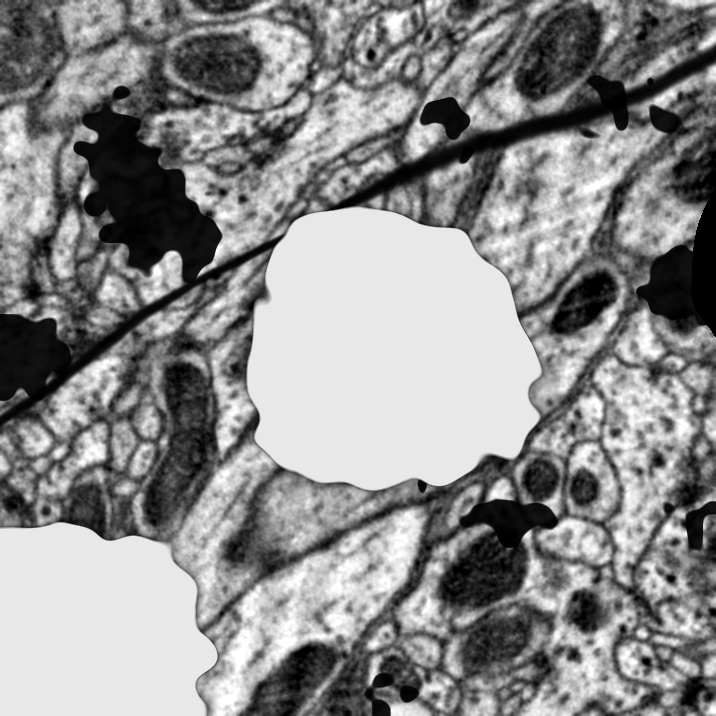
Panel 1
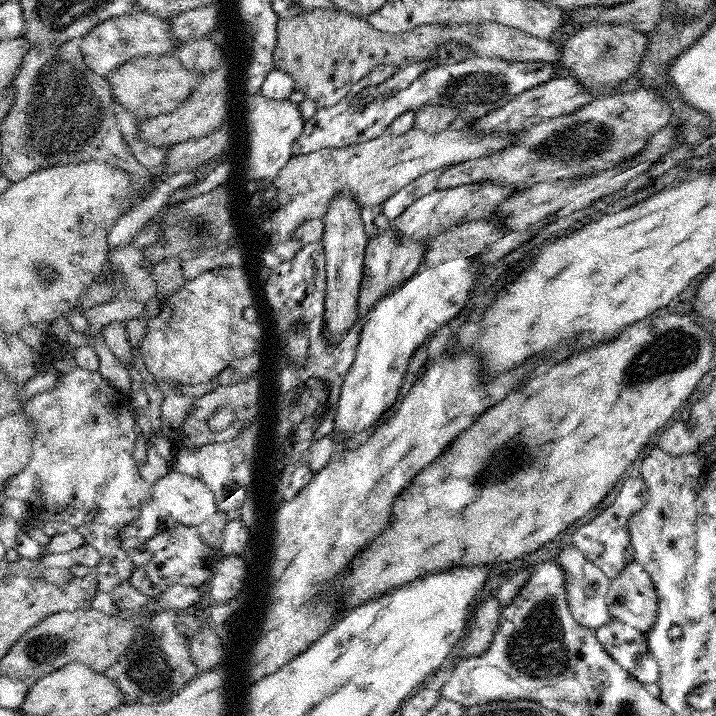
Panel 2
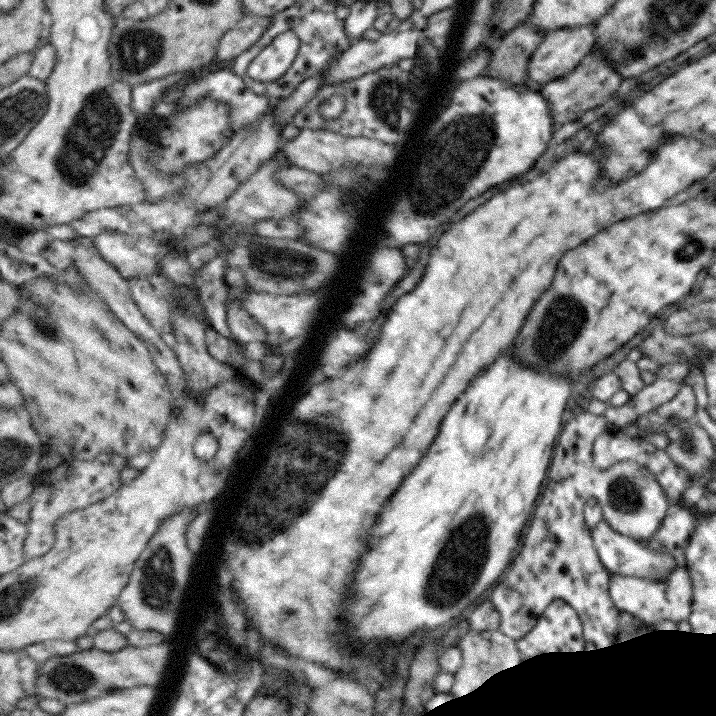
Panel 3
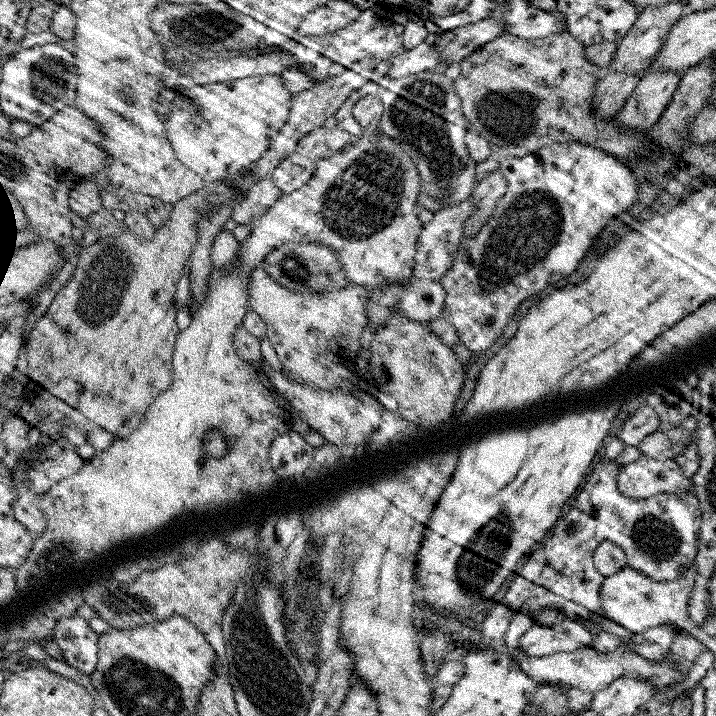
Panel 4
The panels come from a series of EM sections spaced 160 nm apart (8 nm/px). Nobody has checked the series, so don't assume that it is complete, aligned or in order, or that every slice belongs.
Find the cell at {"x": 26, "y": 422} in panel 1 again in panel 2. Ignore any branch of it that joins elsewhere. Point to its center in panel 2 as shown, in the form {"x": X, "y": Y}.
{"x": 86, "y": 556}

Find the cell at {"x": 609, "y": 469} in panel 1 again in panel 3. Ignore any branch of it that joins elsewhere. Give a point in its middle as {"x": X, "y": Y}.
{"x": 559, "y": 555}

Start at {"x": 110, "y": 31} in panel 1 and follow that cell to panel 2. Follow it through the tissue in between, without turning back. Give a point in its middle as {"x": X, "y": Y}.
{"x": 149, "y": 88}

